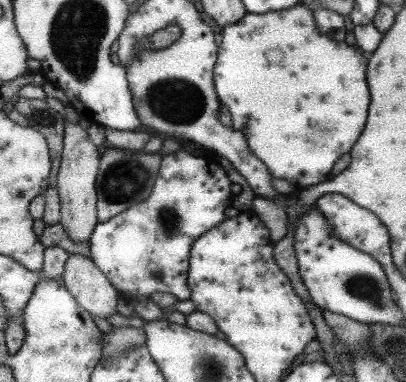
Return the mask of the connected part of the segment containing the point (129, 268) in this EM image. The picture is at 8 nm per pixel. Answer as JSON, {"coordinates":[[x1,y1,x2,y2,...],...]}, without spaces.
{"coordinates":[[178,152,176,156,164,156,158,178,148,199,117,214,107,222,96,225,89,241,92,262,114,284,116,291,128,300,141,296,150,297,160,292,172,294,180,301,190,299,188,273,191,250,204,232,218,226,226,218,226,208,232,204,232,182,226,172,216,162,210,164,208,160,196,154]]}

